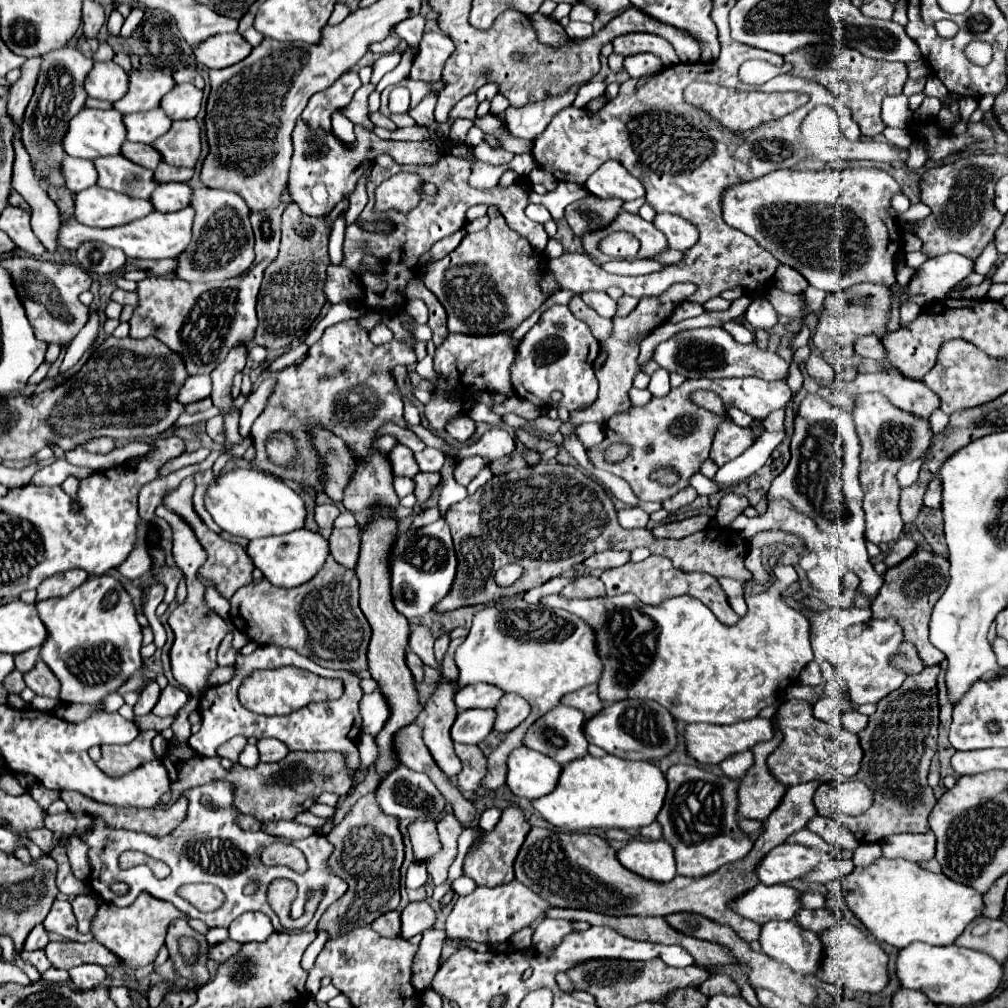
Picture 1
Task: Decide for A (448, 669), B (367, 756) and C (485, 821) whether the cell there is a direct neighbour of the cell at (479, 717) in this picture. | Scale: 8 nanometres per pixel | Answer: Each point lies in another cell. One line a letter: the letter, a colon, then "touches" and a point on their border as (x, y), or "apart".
A: apart
B: apart
C: apart

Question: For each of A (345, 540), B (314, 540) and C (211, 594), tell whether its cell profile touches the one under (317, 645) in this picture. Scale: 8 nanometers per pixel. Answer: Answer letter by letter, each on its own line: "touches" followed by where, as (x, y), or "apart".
A: touches (339, 563)
B: touches (301, 583)
C: touches (229, 608)

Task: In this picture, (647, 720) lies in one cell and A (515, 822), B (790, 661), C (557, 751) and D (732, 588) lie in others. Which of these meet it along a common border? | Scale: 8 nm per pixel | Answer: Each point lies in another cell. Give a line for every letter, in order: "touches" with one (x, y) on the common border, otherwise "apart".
A: apart
B: touches (645, 700)
C: touches (585, 733)
D: apart

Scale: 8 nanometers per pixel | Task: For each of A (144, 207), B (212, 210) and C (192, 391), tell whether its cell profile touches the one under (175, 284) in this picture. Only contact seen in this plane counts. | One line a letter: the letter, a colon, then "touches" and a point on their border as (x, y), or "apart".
A: apart
B: touches (229, 277)
C: touches (200, 374)

